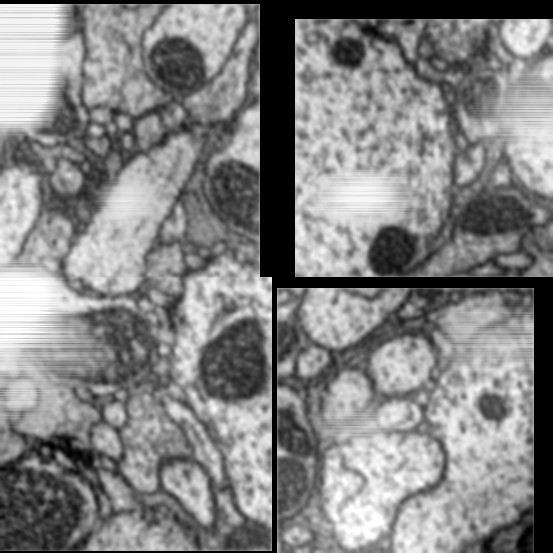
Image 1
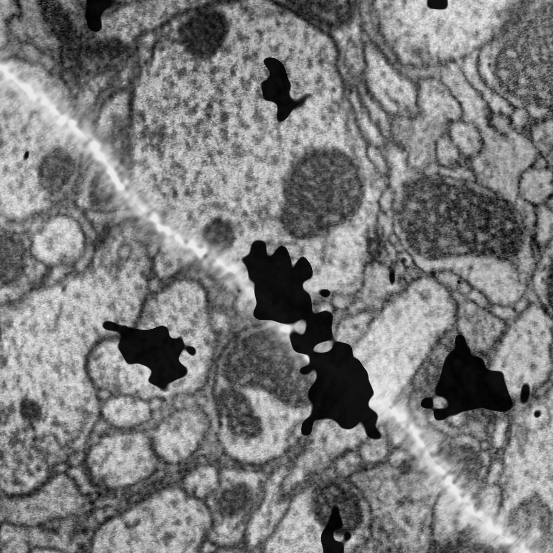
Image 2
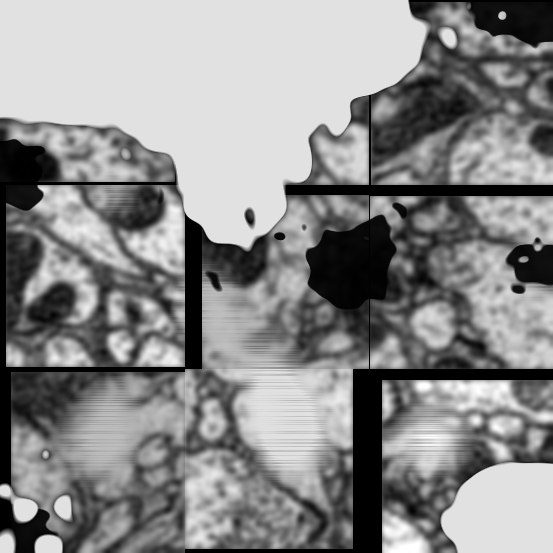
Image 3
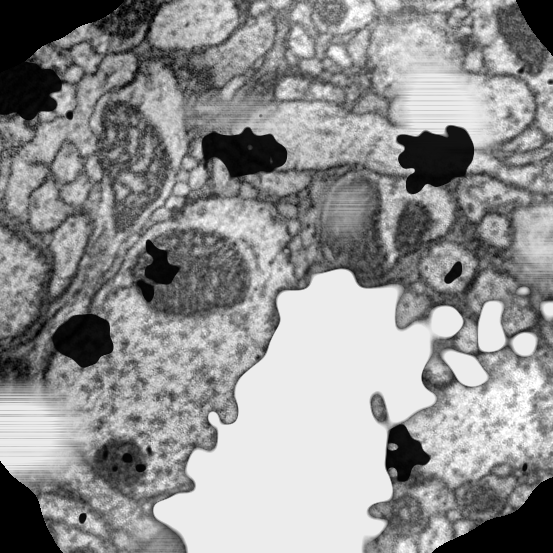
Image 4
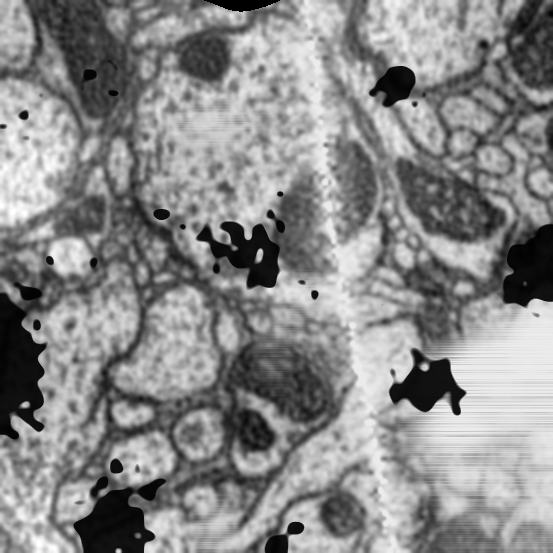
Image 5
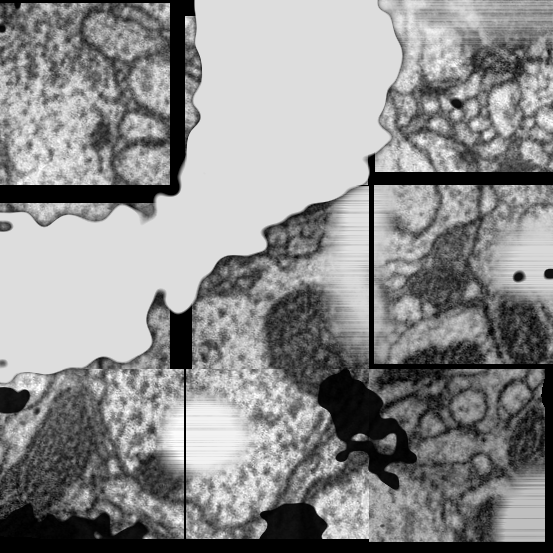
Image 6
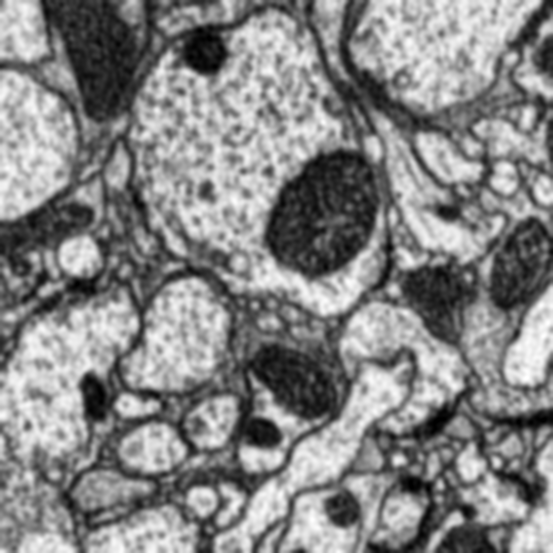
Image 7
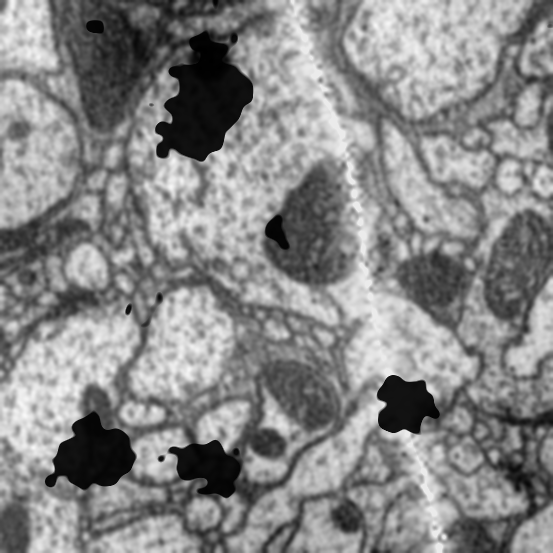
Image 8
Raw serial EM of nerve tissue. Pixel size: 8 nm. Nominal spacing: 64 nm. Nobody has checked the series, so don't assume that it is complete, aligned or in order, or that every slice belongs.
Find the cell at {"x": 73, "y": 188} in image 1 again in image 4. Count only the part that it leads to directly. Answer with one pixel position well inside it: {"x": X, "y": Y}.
{"x": 302, "y": 45}

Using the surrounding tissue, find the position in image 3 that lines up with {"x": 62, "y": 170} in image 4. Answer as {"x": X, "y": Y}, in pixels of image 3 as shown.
{"x": 155, "y": 448}

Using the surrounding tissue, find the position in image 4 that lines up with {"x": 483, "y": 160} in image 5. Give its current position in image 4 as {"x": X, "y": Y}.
{"x": 74, "y": 159}

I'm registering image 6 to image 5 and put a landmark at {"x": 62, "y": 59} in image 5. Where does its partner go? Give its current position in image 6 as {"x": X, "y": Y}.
{"x": 23, "y": 447}

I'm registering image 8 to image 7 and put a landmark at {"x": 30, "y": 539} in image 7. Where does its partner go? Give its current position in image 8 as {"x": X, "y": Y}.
{"x": 32, "y": 547}

